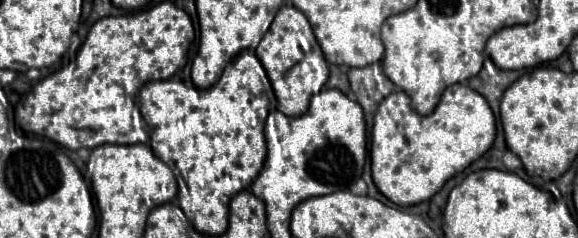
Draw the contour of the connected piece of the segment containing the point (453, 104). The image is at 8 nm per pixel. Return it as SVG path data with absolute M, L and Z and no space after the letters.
M453 85L443 91L443 97L431 115L419 115L410 107L410 98L407 93L397 91L385 97L375 113L369 155L371 160L372 178L377 189L395 205L407 207L421 201L431 199L447 179L455 173L463 171L467 165L477 161L495 141L495 117L489 103L469 85Z

